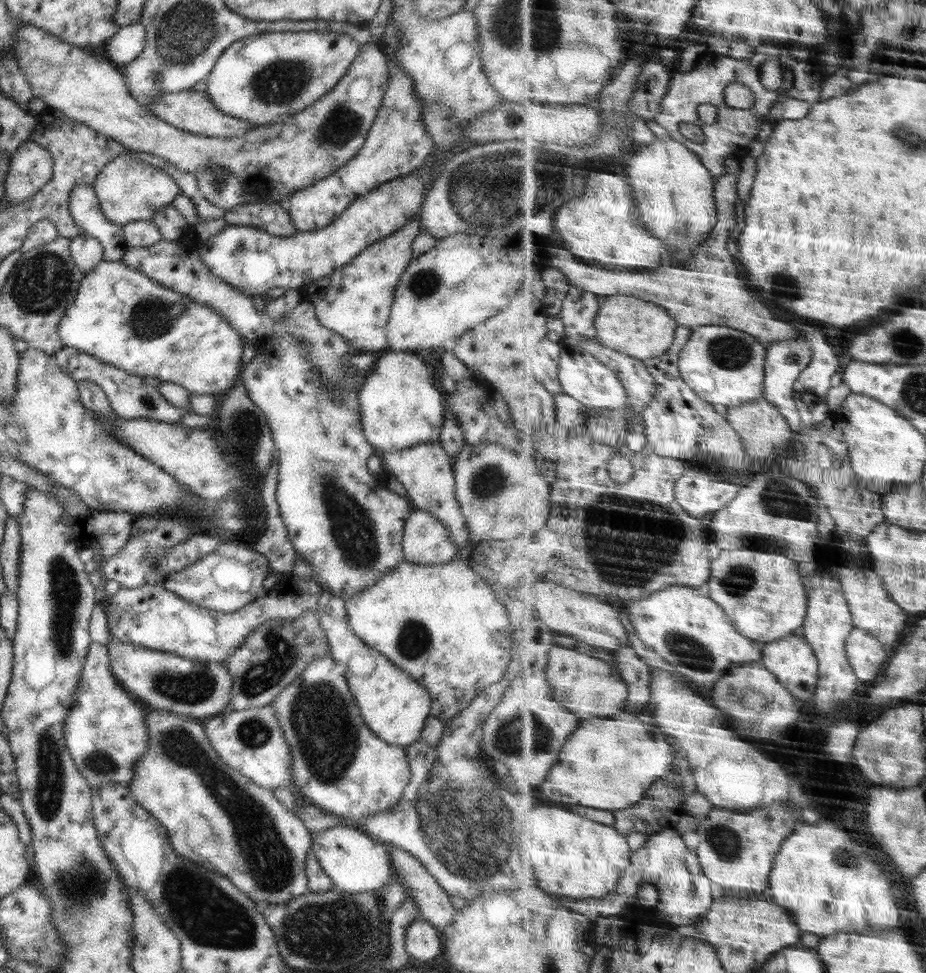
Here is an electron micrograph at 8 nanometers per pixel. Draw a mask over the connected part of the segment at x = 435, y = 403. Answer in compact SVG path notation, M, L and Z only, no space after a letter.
M396 352L378 358L361 384L358 400L364 436L377 452L438 442L445 421L445 393L434 385L426 364L414 353Z

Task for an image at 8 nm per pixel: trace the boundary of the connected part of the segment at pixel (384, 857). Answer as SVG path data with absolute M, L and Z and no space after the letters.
M340 824L314 835L311 850L334 887L346 894L364 892L382 893L394 880L390 872L391 860L384 849L384 843L368 835L357 826Z

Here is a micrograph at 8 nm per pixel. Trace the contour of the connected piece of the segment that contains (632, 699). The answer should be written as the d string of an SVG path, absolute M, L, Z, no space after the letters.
M632 646L611 653L616 657L618 670L622 670L623 680L628 683L631 690L626 709L640 717L644 706L651 702L653 691L651 668L641 659L637 650L634 650Z

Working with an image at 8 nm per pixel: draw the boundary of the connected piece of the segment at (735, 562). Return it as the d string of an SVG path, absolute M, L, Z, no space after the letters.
M760 548L723 549L721 555L713 560L713 575L712 580L708 582L708 586L710 586L708 596L715 599L716 602L720 603L720 606L727 610L735 622L736 629L742 635L764 644L776 642L794 635L794 632L805 627L809 613L810 593L804 588L800 570L801 564L788 558L785 552L760 550Z

